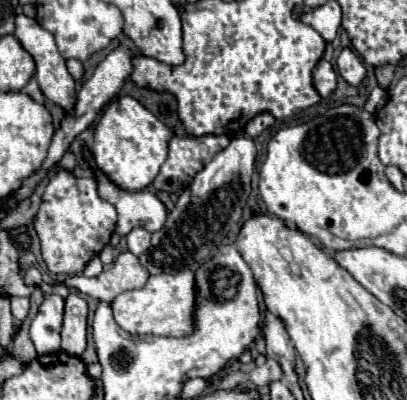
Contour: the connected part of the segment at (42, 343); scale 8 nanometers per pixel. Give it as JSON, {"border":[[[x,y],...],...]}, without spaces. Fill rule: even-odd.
{"border":[[[50,294],[38,308],[36,318],[30,326],[30,338],[38,350],[38,354],[58,352],[60,350],[60,328],[62,328],[62,312],[64,298]]]}

